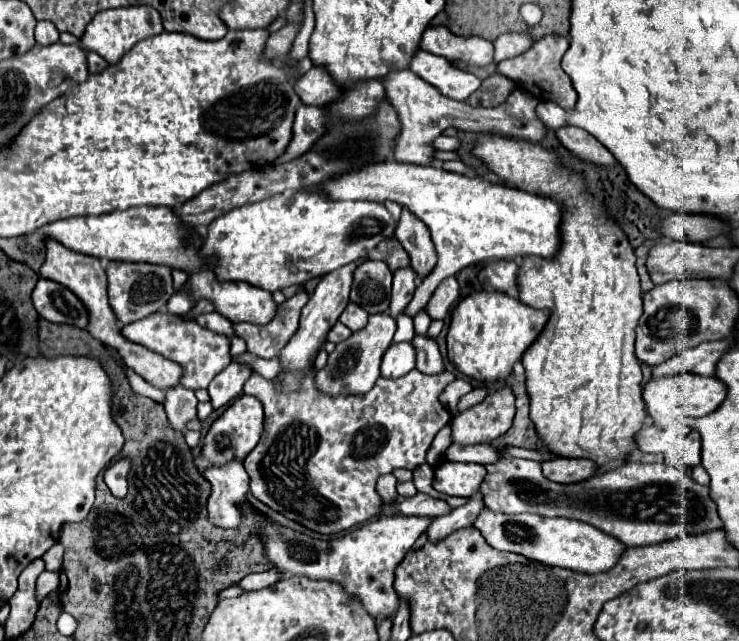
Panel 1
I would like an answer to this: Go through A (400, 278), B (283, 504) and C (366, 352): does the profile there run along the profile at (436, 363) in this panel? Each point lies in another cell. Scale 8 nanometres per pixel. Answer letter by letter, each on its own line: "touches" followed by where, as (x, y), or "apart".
A: apart
B: touches (426, 373)
C: apart

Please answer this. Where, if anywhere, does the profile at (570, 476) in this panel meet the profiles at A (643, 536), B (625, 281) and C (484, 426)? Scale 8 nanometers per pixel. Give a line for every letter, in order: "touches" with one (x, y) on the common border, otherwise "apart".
A: touches (563, 482)
B: touches (581, 457)
C: apart

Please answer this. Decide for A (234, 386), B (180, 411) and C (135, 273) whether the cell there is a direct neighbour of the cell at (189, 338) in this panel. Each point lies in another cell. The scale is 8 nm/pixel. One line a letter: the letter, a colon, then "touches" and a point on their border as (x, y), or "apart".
A: touches (219, 372)
B: touches (186, 387)
C: touches (144, 317)

